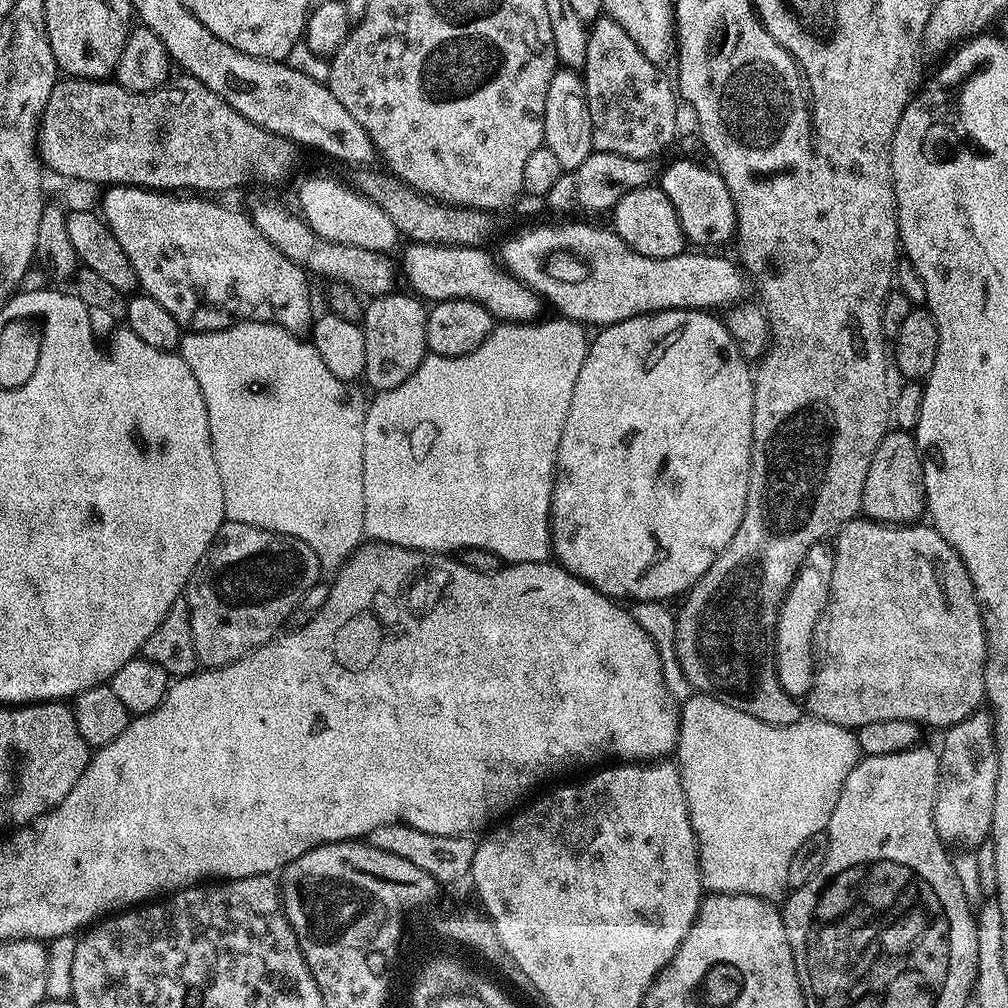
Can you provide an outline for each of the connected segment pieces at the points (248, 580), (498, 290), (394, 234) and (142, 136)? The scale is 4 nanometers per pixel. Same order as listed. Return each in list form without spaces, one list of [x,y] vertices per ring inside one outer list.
[[[225,520],[214,542],[210,542],[206,554],[198,562],[186,589],[197,661],[204,668],[221,668],[267,644],[285,627],[283,624],[287,622],[288,615],[299,609],[306,590],[321,579],[320,575],[322,569],[318,558],[306,542],[293,536],[246,526],[242,522]]]
[[[409,243],[408,249],[398,256],[398,268],[408,279],[413,293],[425,302],[439,302],[442,300],[476,300],[490,315],[500,322],[532,322],[541,315],[540,304],[542,297],[530,286],[523,284],[517,276],[513,276],[495,255],[483,252],[483,247],[473,246],[463,248],[457,244],[414,244]]]
[[[308,176],[300,184],[296,196],[300,199],[299,211],[302,219],[308,223],[323,240],[346,246],[358,246],[362,250],[374,250],[391,253],[396,240],[401,239],[400,231],[390,222],[382,206],[378,206],[363,192],[343,184],[330,176]]]
[[[180,74],[180,77],[169,79],[167,84],[163,84],[160,88],[155,88],[153,92],[131,92],[126,90],[120,84],[115,82],[109,82],[108,80],[77,80],[75,78],[60,78],[57,79],[54,90],[50,94],[50,98],[46,102],[46,110],[44,111],[44,116],[40,120],[40,134],[38,137],[38,156],[41,161],[51,171],[57,172],[59,176],[67,178],[69,181],[72,180],[85,180],[88,184],[104,184],[103,186],[135,186],[137,188],[147,188],[149,190],[180,190],[176,188],[198,188],[204,192],[204,194],[212,194],[208,192],[228,192],[231,188],[236,188],[240,183],[243,182],[244,178],[248,173],[257,172],[258,175],[268,179],[268,180],[284,180],[292,172],[292,163],[296,160],[297,149],[294,147],[292,141],[284,139],[282,136],[275,136],[272,132],[266,131],[264,128],[260,128],[256,124],[251,124],[246,118],[242,118],[242,114],[238,114],[234,111],[230,105],[226,103],[218,94],[214,94],[206,87],[202,82],[198,82],[193,76],[187,74]]]

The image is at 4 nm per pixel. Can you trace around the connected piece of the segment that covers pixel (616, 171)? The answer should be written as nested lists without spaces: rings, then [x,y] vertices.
[[[593,150],[578,166],[569,172],[564,171],[554,182],[549,190],[546,203],[552,208],[568,208],[573,204],[584,212],[602,212],[616,207],[616,201],[626,192],[632,192],[635,188],[646,188],[653,183],[652,160],[635,160],[622,154],[610,154]]]

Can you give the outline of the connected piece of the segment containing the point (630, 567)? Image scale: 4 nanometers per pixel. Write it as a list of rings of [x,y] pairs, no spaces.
[[[671,308],[665,312],[651,312],[634,318],[626,318],[617,324],[609,324],[601,327],[597,336],[591,337],[588,353],[582,362],[582,370],[578,370],[578,382],[574,382],[574,398],[570,398],[570,414],[566,414],[566,426],[562,426],[562,438],[558,442],[558,454],[556,455],[556,479],[552,486],[552,515],[550,527],[552,530],[552,551],[555,563],[565,568],[570,574],[574,574],[579,580],[585,580],[591,588],[596,588],[603,596],[610,596],[617,602],[637,602],[643,600],[658,600],[672,602],[672,599],[683,597],[688,589],[693,588],[710,570],[712,563],[726,550],[730,538],[738,530],[742,522],[742,514],[746,510],[746,498],[748,497],[748,479],[750,478],[750,466],[752,465],[752,423],[754,422],[754,372],[743,352],[736,345],[736,340],[730,334],[730,330],[724,325],[719,315],[708,310],[697,310],[695,308]]]

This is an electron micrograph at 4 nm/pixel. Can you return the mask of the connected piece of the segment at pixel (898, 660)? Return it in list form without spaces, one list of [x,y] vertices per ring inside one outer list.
[[[857,518],[848,521],[835,533],[836,554],[831,557],[832,574],[827,581],[828,601],[816,624],[814,637],[814,667],[812,686],[806,702],[813,717],[844,728],[859,730],[866,724],[883,720],[911,720],[913,724],[947,730],[962,722],[981,707],[984,695],[984,665],[988,663],[988,636],[984,633],[984,615],[972,588],[972,579],[962,558],[952,549],[950,542],[938,530],[924,522],[911,524],[881,524],[879,520]]]

